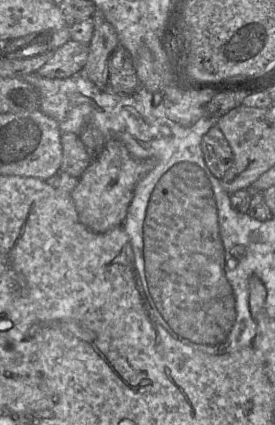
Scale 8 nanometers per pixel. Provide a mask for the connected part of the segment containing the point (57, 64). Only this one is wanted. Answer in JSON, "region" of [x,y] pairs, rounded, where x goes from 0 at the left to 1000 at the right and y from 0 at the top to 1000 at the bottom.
{"region":[[[251,94],[196,118],[193,132],[138,165],[164,184],[229,186],[298,169],[324,125],[324,106]]]}

